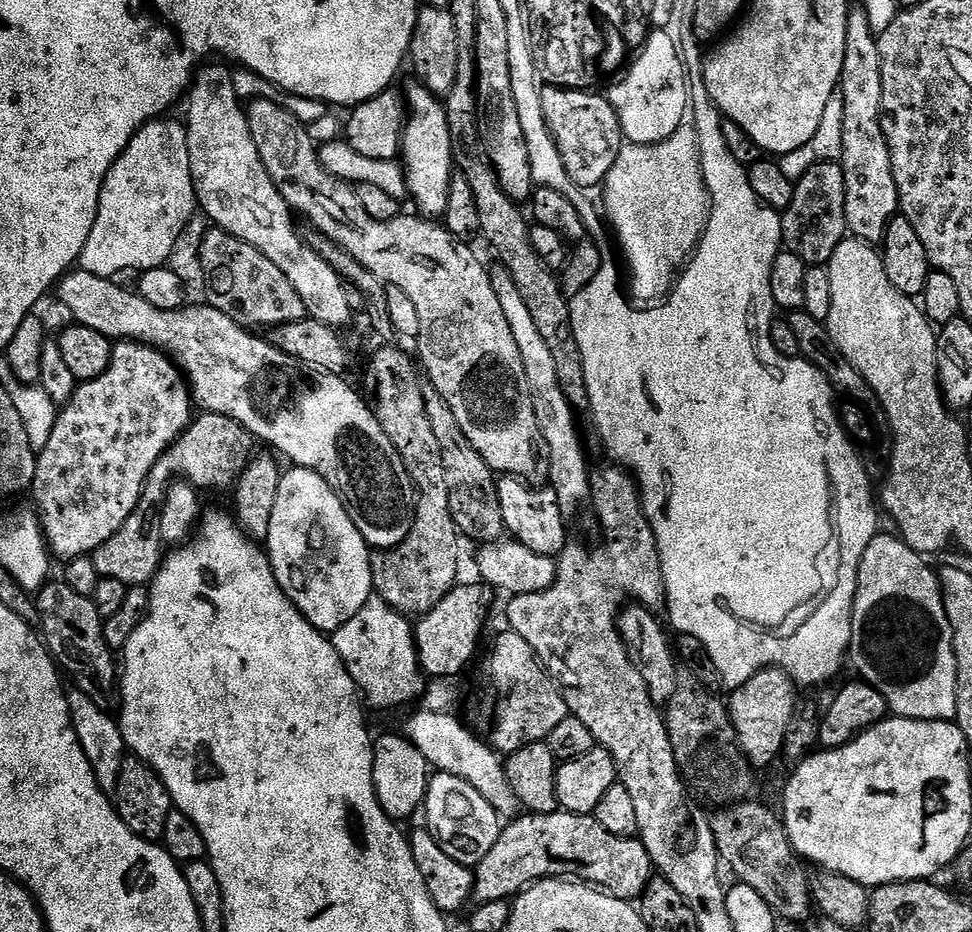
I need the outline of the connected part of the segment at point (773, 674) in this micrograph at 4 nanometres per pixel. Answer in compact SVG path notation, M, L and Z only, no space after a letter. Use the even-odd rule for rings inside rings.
M764 668L758 674L754 674L750 678L750 682L739 685L731 693L731 696L733 695L732 700L727 701L728 719L736 731L736 742L740 745L741 752L753 769L761 770L760 768L766 767L775 756L779 757L783 753L786 726L790 722L798 703L798 695L796 696L794 691L796 690L792 681L780 668Z

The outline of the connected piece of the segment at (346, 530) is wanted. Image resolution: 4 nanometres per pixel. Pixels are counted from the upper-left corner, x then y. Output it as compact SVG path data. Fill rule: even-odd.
M293 467L292 472L285 471L280 477L278 498L274 498L274 514L270 517L270 534L266 541L268 560L278 578L278 586L286 598L311 622L319 632L331 634L337 632L368 600L373 599L371 580L371 558L373 553L368 544L358 534L358 526L346 514L338 494L317 472L309 468Z

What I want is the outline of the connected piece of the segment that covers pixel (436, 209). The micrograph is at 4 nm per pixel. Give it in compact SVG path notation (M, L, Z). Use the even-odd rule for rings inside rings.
M412 82L408 89L403 89L402 95L406 101L406 119L400 156L408 183L408 195L411 203L416 203L415 211L421 217L440 218L447 208L447 198L450 197L450 186L454 177L452 139L446 110L441 97L422 83Z

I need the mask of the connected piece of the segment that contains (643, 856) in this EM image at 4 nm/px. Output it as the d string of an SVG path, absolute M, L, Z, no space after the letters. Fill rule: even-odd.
M563 810L550 814L520 814L509 819L501 827L500 837L491 847L490 852L482 858L479 864L475 865L474 871L476 881L472 887L472 900L476 904L499 900L511 901L537 880L553 878L575 878L589 886L606 890L619 900L636 902L639 901L654 875L650 854L639 839L615 836L602 830L602 826L598 826L595 815L579 816Z

